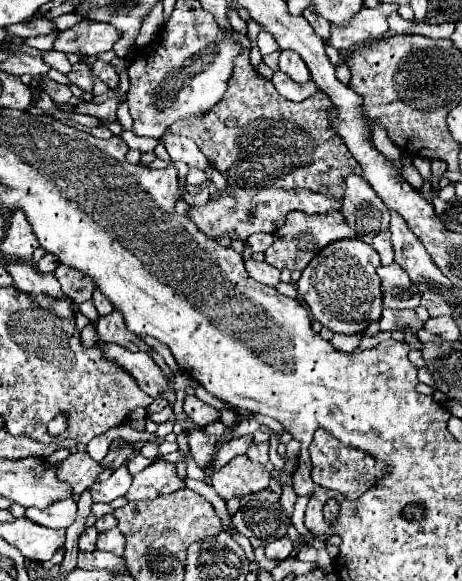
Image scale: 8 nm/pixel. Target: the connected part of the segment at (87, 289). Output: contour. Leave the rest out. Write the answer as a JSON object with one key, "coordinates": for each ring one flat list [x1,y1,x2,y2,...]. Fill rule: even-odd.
{"coordinates":[[56,267,54,271,56,279,60,281,60,285,64,287,64,293,76,303,80,305,82,301,88,301,92,297,92,281,84,275,80,275,80,271,72,271,70,267]]}

